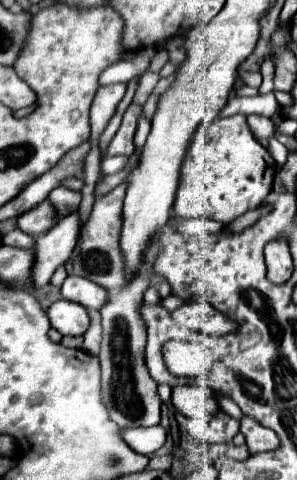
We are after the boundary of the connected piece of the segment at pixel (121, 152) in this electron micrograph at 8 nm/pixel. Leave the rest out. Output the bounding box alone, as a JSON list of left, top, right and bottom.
[104,104,142,156]

